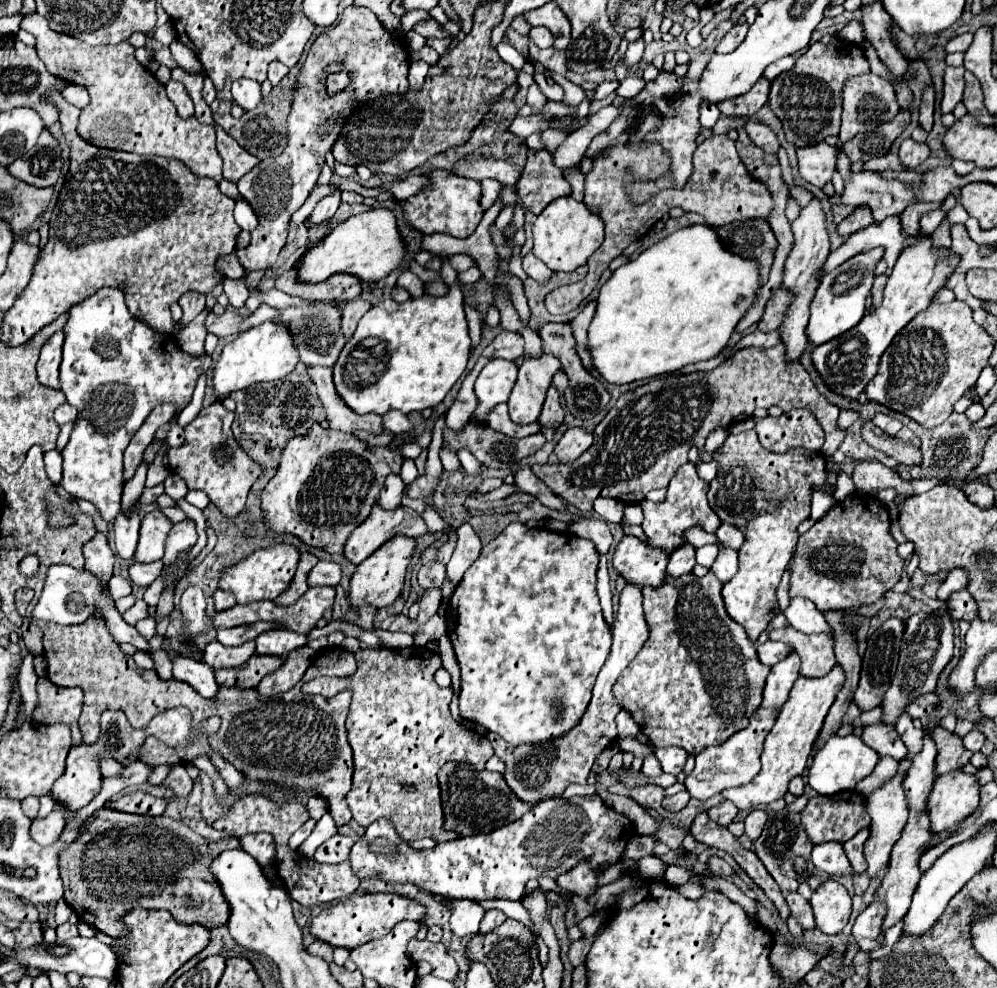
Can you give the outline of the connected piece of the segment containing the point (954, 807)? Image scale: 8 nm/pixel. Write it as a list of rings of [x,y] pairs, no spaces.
[[[963,770],[937,776],[927,802],[931,830],[943,832],[971,816],[979,806],[981,788],[977,776],[965,774]]]

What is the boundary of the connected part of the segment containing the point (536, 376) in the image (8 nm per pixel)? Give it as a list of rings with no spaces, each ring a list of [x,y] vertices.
[[[555,356],[525,358],[509,398],[509,416],[515,424],[531,424],[539,418],[547,388],[557,372],[561,372],[561,362]]]

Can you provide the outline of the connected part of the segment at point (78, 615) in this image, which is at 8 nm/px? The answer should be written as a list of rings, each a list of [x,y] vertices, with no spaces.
[[[51,566],[45,578],[45,588],[41,594],[41,600],[37,602],[35,610],[33,610],[33,618],[35,620],[45,620],[45,622],[55,622],[55,624],[81,624],[85,622],[89,616],[99,614],[105,622],[105,626],[109,628],[109,634],[113,636],[115,642],[129,642],[133,644],[137,650],[145,650],[153,656],[155,660],[155,670],[163,680],[173,678],[171,674],[171,660],[167,656],[167,652],[163,648],[151,650],[149,644],[143,640],[143,636],[135,630],[135,626],[129,626],[123,616],[119,614],[119,610],[115,608],[115,600],[111,598],[109,588],[103,584],[103,580],[93,574],[91,570],[75,570],[71,566]]]

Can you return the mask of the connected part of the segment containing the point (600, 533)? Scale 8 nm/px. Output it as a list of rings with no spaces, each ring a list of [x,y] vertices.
[[[595,518],[577,520],[577,522],[573,522],[571,532],[575,536],[581,536],[581,538],[591,540],[595,544],[595,548],[597,548],[599,554],[607,554],[611,542],[613,542],[611,530],[609,530],[609,526],[607,526],[605,520],[595,520]]]

